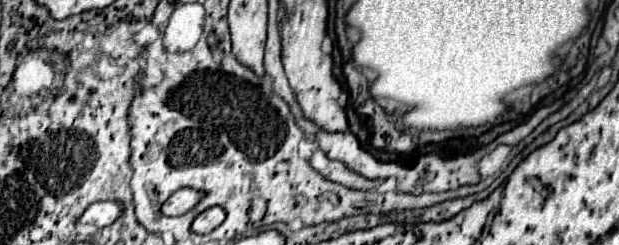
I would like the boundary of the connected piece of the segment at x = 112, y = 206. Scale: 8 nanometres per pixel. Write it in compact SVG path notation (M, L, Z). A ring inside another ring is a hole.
M100 201L100 203L92 203L78 219L78 223L92 223L98 229L110 225L116 221L116 217L122 211L122 203L116 201Z

